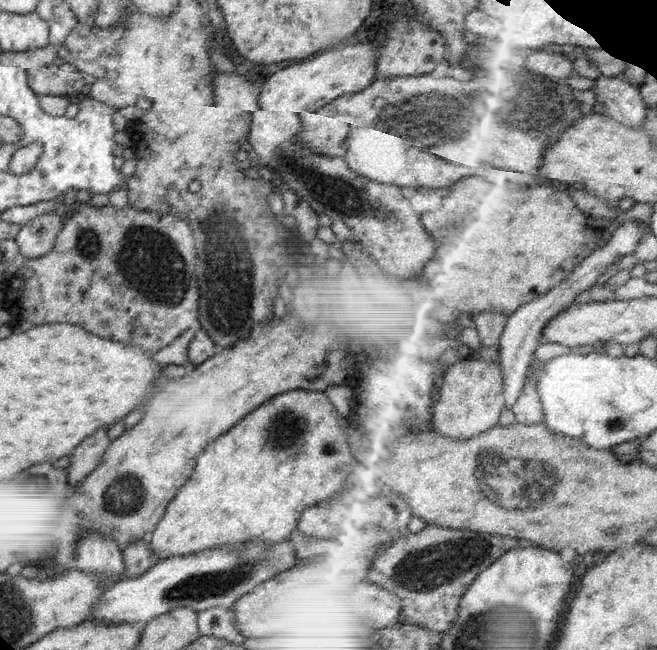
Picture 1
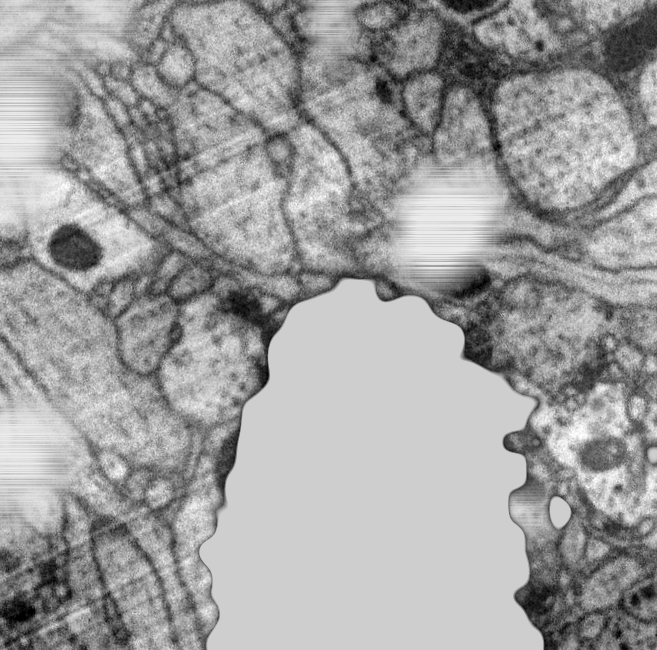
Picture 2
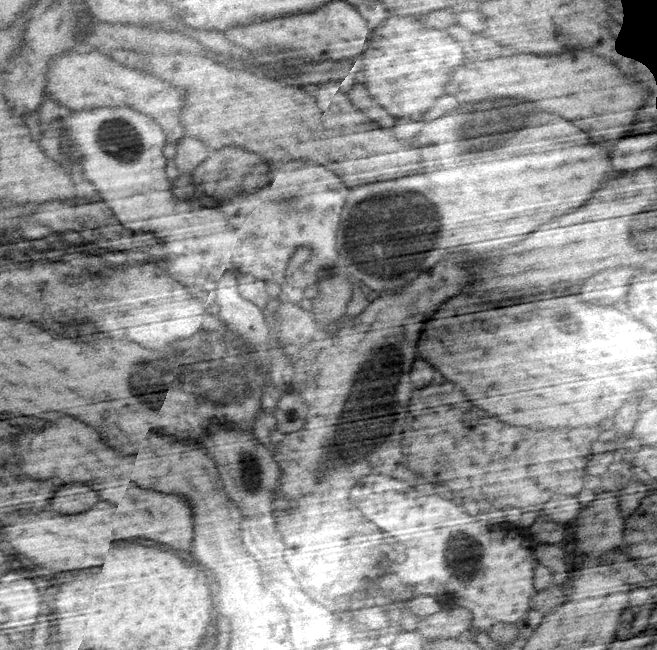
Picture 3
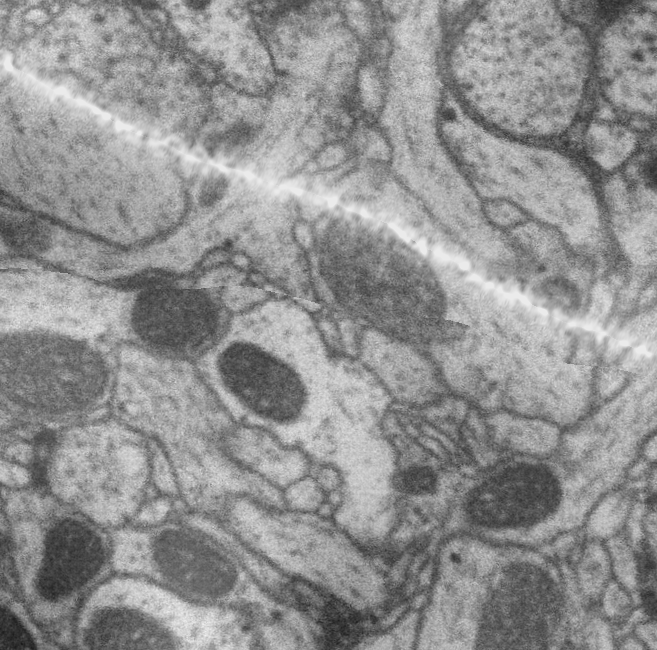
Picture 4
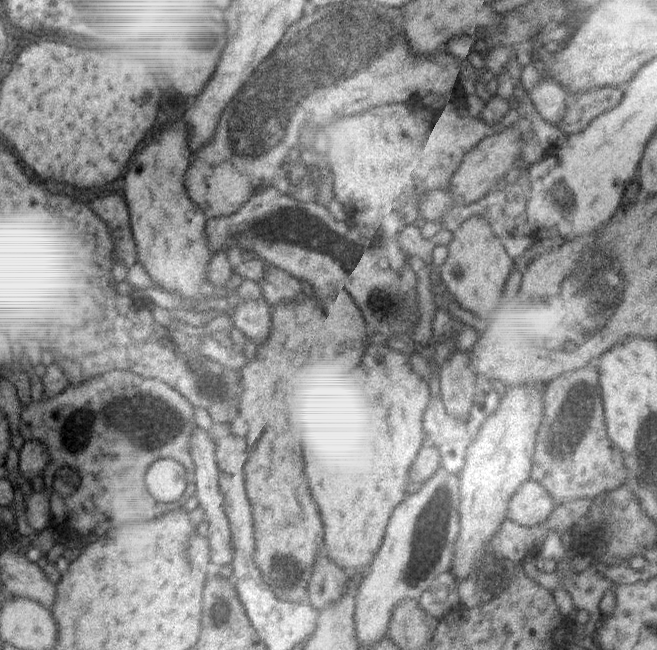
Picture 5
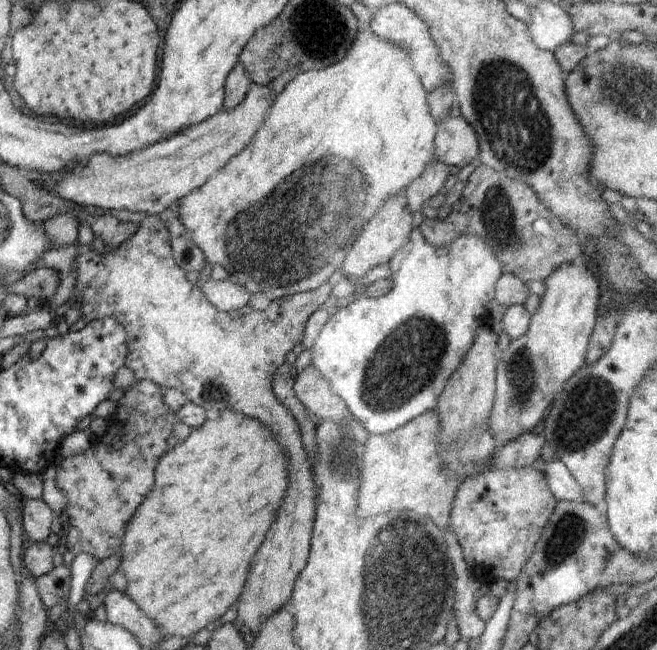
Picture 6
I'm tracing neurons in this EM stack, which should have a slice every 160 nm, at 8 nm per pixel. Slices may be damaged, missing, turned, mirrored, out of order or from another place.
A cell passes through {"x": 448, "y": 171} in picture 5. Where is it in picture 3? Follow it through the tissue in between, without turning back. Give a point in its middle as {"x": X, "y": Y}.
{"x": 136, "y": 299}

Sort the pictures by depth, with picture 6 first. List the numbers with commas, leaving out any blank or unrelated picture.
6, 4, 3, 2, 1, 5

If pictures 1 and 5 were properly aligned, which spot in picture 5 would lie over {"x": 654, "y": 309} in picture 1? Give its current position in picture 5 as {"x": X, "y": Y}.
{"x": 551, "y": 94}

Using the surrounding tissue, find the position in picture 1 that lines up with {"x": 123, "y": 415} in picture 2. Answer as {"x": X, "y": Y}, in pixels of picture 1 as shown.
{"x": 415, "y": 485}

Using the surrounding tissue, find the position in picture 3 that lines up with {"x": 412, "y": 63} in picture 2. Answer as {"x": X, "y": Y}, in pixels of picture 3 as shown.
{"x": 25, "y": 509}

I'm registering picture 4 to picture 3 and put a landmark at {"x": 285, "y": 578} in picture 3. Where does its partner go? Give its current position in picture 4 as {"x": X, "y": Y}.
{"x": 370, "y": 34}

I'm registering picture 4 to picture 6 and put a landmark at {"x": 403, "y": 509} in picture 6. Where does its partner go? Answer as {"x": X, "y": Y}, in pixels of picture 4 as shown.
{"x": 115, "y": 375}

